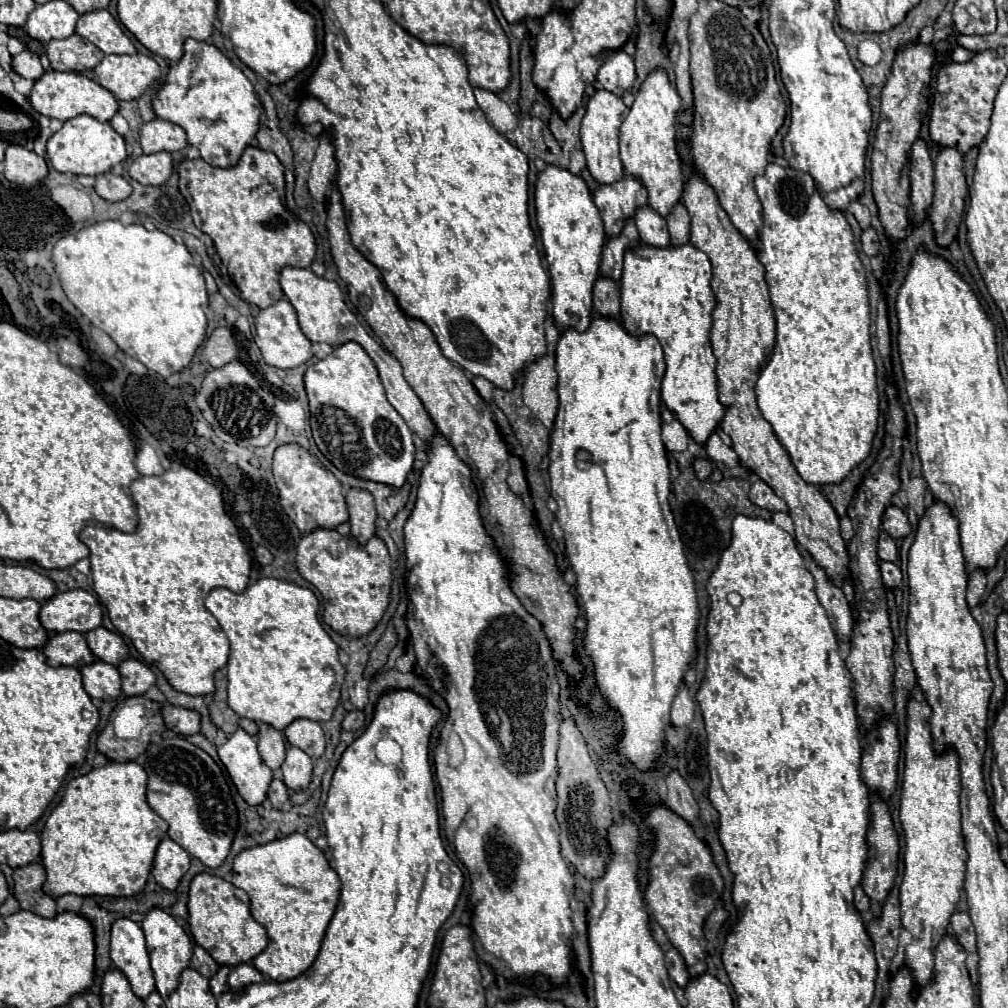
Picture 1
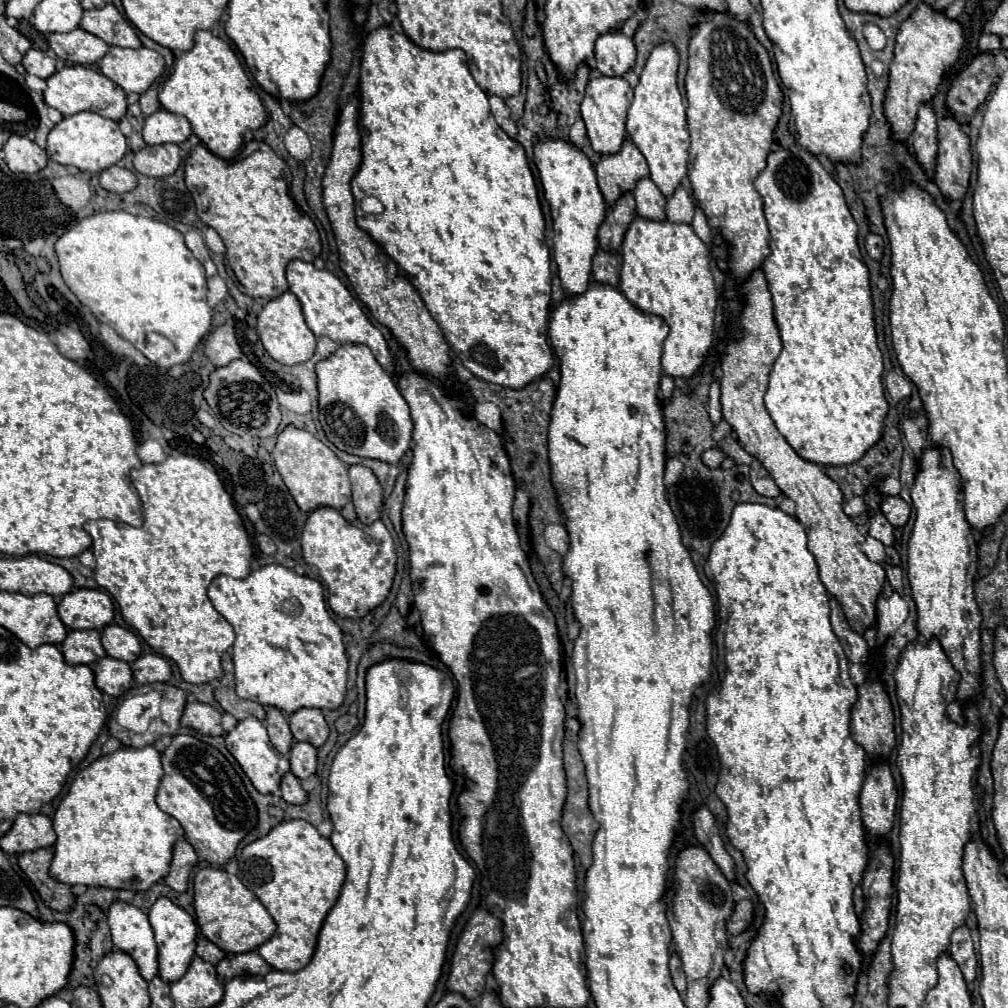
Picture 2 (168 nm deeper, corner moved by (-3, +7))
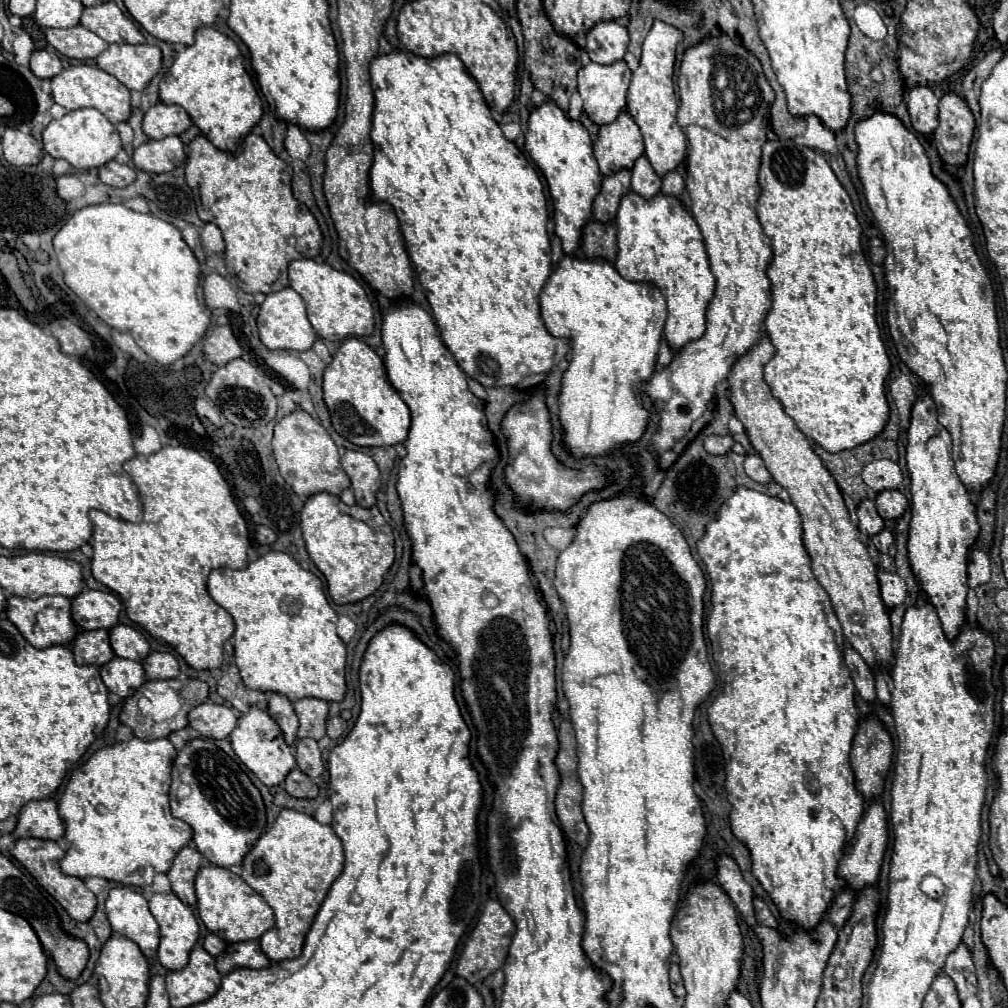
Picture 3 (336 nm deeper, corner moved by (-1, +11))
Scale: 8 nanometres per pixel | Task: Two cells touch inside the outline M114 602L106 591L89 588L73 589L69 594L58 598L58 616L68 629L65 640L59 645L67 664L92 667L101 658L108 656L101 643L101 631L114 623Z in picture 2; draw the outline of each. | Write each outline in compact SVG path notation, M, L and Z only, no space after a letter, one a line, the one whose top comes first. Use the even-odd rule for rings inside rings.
M73 589L58 598L58 616L67 629L102 631L114 623L114 602L102 589Z
M68 629L65 640L59 645L65 662L92 667L101 658L108 656L101 643L101 636L100 630Z

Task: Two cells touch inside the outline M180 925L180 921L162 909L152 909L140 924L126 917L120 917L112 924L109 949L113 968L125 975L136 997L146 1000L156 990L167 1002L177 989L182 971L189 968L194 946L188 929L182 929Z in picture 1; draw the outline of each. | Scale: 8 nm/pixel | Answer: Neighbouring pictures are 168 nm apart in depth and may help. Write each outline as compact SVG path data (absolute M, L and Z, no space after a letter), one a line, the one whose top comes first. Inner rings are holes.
M152 909L140 923L145 935L146 950L148 950L151 969L155 977L155 987L162 1000L167 1002L169 996L177 989L182 971L189 968L193 957L194 942L188 933L188 929L180 927L182 923L162 911Z
M120 917L111 928L109 949L113 968L125 975L136 997L146 1000L156 987L141 925Z

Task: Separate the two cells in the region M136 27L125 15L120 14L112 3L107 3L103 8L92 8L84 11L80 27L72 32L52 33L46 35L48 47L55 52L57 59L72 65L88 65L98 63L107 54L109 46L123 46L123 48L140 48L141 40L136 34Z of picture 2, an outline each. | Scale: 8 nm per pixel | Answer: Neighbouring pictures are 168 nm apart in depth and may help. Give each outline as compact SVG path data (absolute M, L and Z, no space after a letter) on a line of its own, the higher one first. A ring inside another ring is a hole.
M112 3L105 4L103 8L84 11L80 27L109 46L133 49L143 46L136 34L136 27Z
M78 27L72 32L52 33L46 35L48 47L55 52L57 59L72 65L88 65L98 63L107 54L109 45L101 38Z

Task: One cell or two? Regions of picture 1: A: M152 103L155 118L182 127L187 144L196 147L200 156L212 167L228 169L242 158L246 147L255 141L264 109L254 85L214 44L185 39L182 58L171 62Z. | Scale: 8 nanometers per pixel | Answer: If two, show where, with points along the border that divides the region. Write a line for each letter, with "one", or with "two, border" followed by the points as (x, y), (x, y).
A: one

